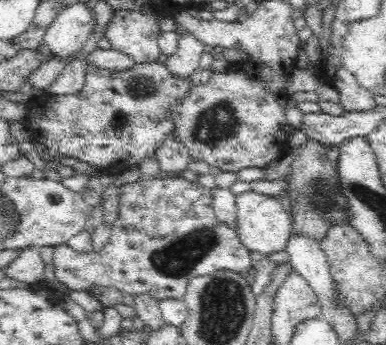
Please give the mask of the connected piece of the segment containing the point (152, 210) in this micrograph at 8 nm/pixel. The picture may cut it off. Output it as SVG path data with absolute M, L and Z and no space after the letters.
M184 177L139 178L134 183L120 186L118 217L112 224L108 244L100 252L92 252L93 258L76 252L68 244L55 247L52 263L56 282L66 289L89 290L91 286L117 288L129 296L148 295L157 302L165 299L183 300L189 282L195 276L205 276L215 270L229 270L244 275L252 266L248 250L236 236L234 229L219 222L212 209L212 192L199 182Z

